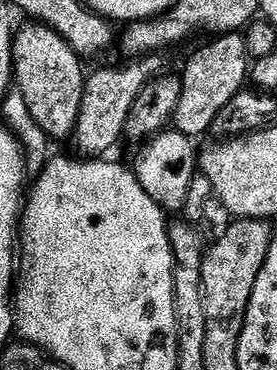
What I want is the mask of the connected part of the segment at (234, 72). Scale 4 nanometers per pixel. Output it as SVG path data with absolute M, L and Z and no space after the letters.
M219 34L210 39L207 47L202 47L186 63L186 72L181 72L182 80L182 102L176 116L177 130L191 136L199 137L211 130L217 114L232 101L235 94L241 91L248 79L248 54L245 38L241 34Z

